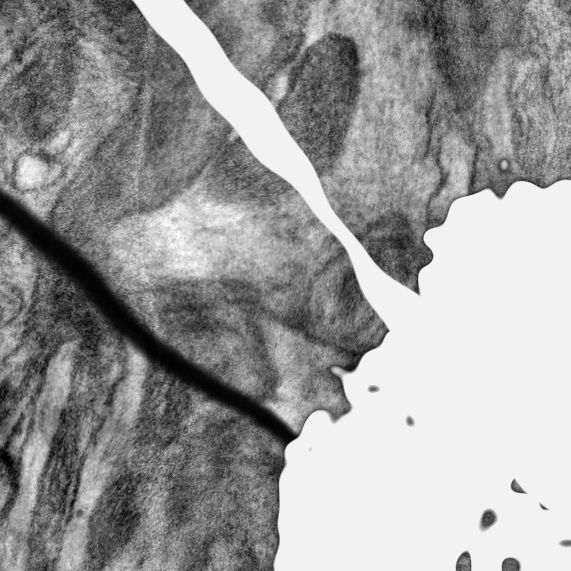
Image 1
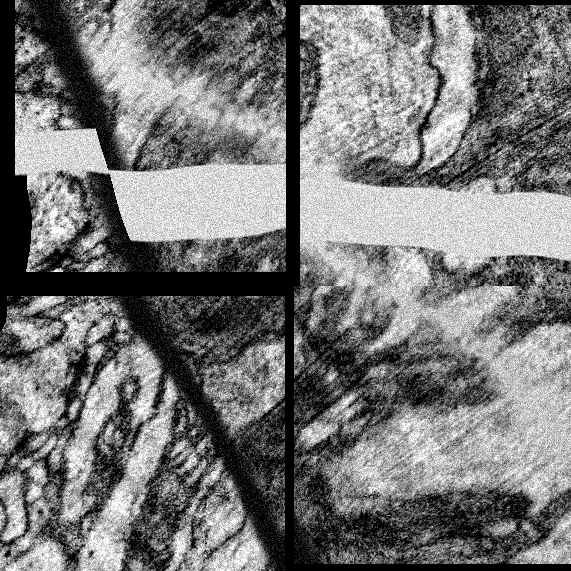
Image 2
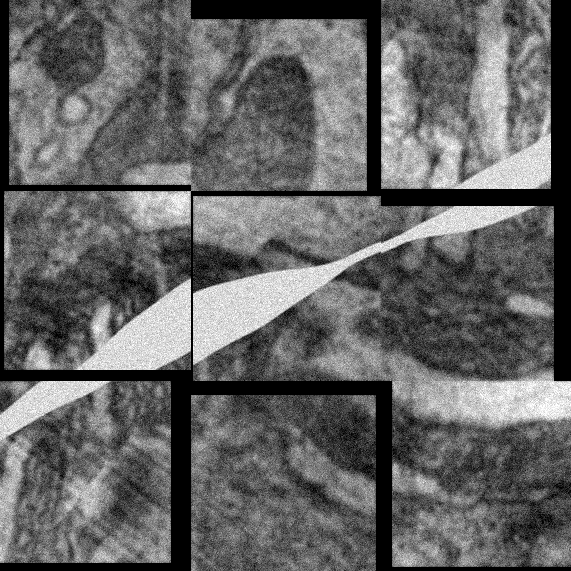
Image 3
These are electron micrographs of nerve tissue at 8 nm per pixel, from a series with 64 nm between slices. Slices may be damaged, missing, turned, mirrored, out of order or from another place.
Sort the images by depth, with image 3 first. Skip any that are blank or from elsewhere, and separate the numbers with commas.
3, 1, 2

